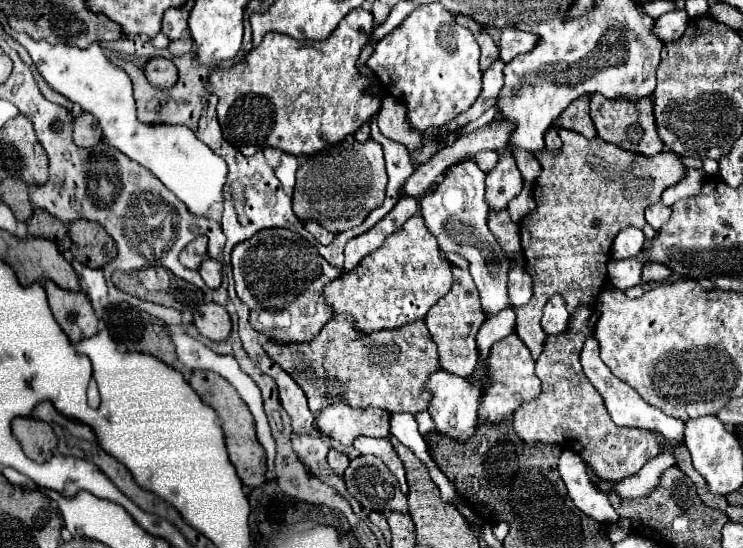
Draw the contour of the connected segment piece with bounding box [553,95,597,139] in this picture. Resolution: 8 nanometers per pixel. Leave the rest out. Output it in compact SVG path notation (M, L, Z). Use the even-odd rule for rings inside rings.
M583 95L579 99L575 99L555 121L553 127L557 129L571 129L575 133L581 133L587 139L593 139L597 135L595 125L589 117L589 97Z

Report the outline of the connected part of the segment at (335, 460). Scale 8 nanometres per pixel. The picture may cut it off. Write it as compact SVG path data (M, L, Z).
M331 449L329 455L327 455L327 463L329 463L329 467L331 467L337 475L343 475L343 471L345 471L347 465L349 465L349 457L343 455L343 453L339 453L339 451L335 451L335 449Z

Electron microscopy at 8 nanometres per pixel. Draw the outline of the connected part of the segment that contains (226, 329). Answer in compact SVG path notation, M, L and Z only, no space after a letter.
M207 303L197 309L195 327L203 337L221 343L231 335L231 317L225 311L225 307L217 303Z

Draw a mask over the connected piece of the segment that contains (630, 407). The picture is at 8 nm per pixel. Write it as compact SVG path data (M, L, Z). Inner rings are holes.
M589 333L585 345L583 345L583 351L581 351L581 365L583 365L583 371L585 375L589 377L589 381L593 383L593 387L601 393L603 401L605 401L605 407L611 415L611 419L615 421L615 425L619 427L641 427L641 429L651 429L651 431L657 431L661 435L665 435L667 439L683 439L683 421L675 419L675 417L669 417L665 415L663 411L659 411L657 407L651 407L649 403L645 403L641 399L641 395L631 387L627 385L625 381L621 381L619 377L615 377L609 367L601 361L599 357L599 343L595 343L595 337L593 333Z

